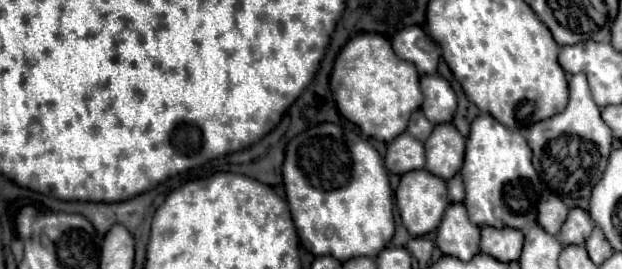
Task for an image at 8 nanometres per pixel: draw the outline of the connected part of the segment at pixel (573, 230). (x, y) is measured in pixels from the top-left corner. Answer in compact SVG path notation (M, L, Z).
M571 207L557 239L563 245L583 245L587 241L587 235L591 235L591 231L593 231L593 221L589 213L581 207Z

